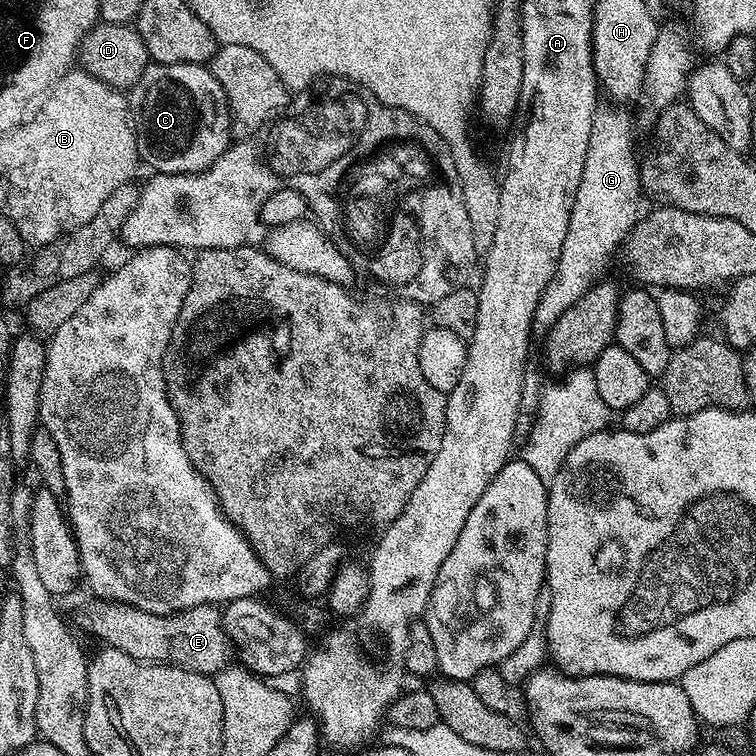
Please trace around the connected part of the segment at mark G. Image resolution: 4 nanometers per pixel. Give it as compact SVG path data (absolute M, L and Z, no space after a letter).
M597 107L590 126L590 146L586 146L582 182L578 182L570 226L566 230L566 242L562 242L556 273L550 278L546 290L542 290L536 307L534 324L537 329L551 328L558 317L570 310L570 306L597 283L604 263L614 256L641 215L640 196L638 156L632 153L632 128L618 109Z

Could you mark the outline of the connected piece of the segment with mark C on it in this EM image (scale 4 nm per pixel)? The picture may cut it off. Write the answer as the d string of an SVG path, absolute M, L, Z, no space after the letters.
M149 63L148 69L142 74L142 78L138 78L138 82L130 90L130 116L134 121L136 130L136 145L140 151L141 161L145 165L152 167L153 173L159 174L190 174L191 172L201 172L203 168L208 168L216 161L220 155L225 152L233 139L232 120L228 116L228 103L226 102L226 94L222 90L222 86L218 82L218 78L214 78L214 74L210 69L202 64L158 64Z

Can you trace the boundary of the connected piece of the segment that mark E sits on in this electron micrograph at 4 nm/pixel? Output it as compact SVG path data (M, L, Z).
M88 598L76 608L76 624L84 632L93 632L101 645L122 650L130 658L146 664L169 664L182 670L212 676L229 667L234 649L220 621L221 609L211 604L194 606L172 616L150 614L129 604L115 604L113 600Z

